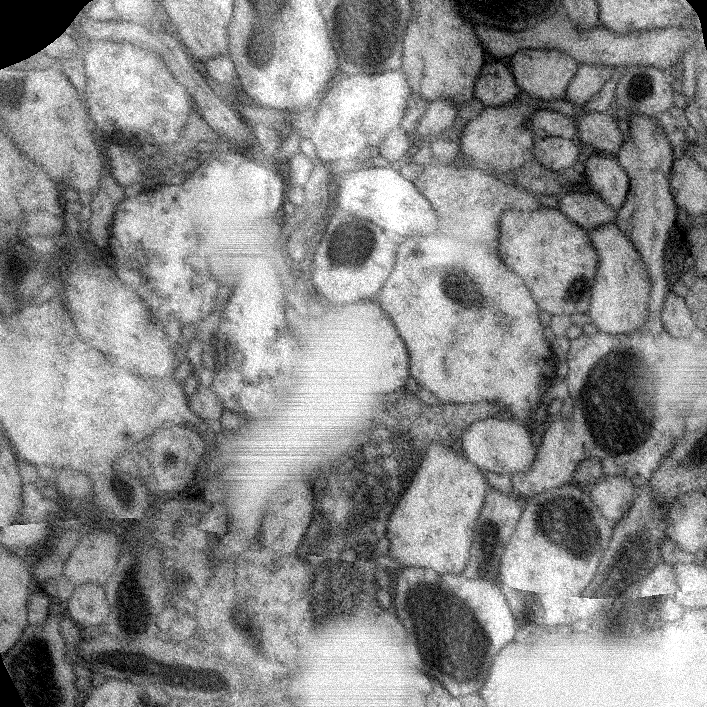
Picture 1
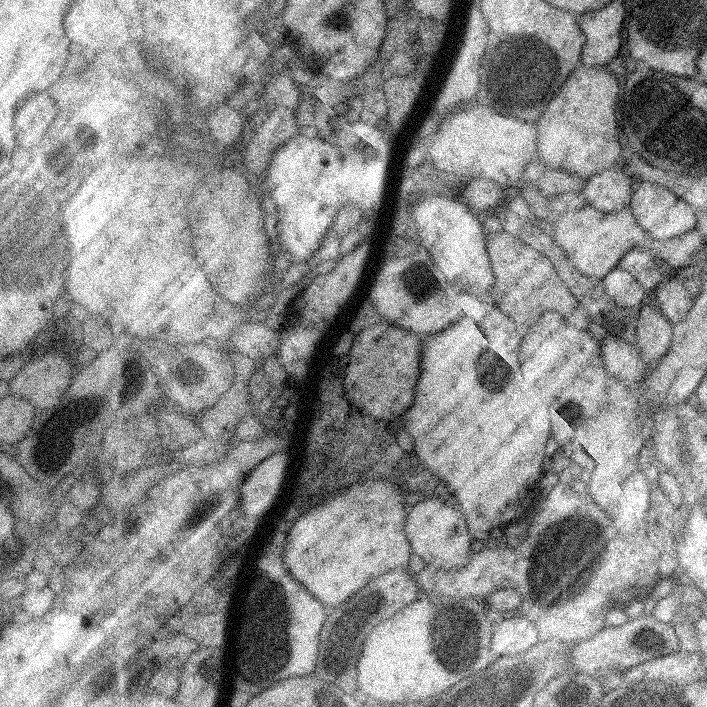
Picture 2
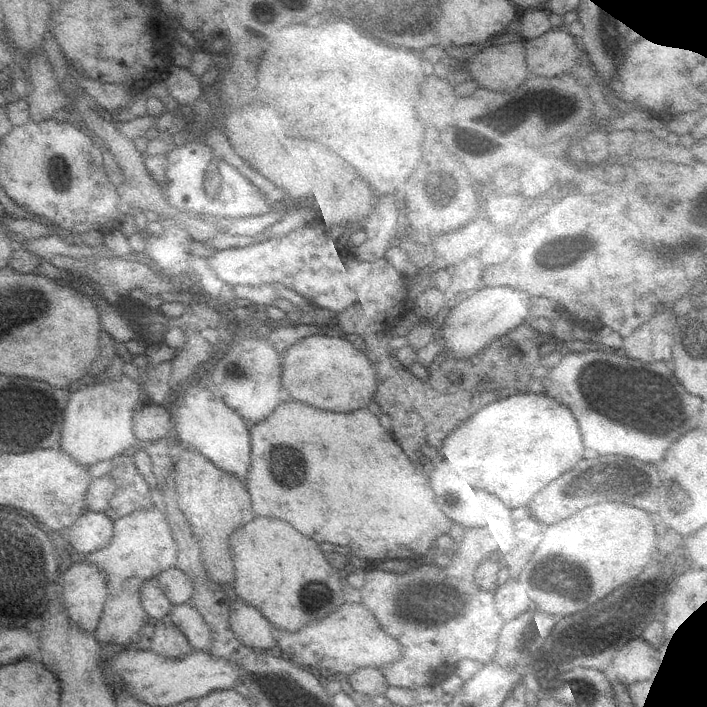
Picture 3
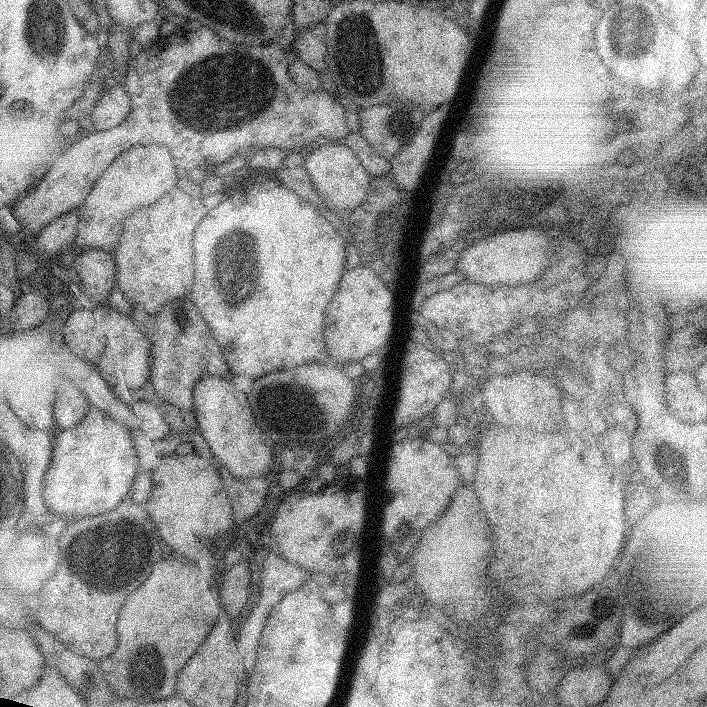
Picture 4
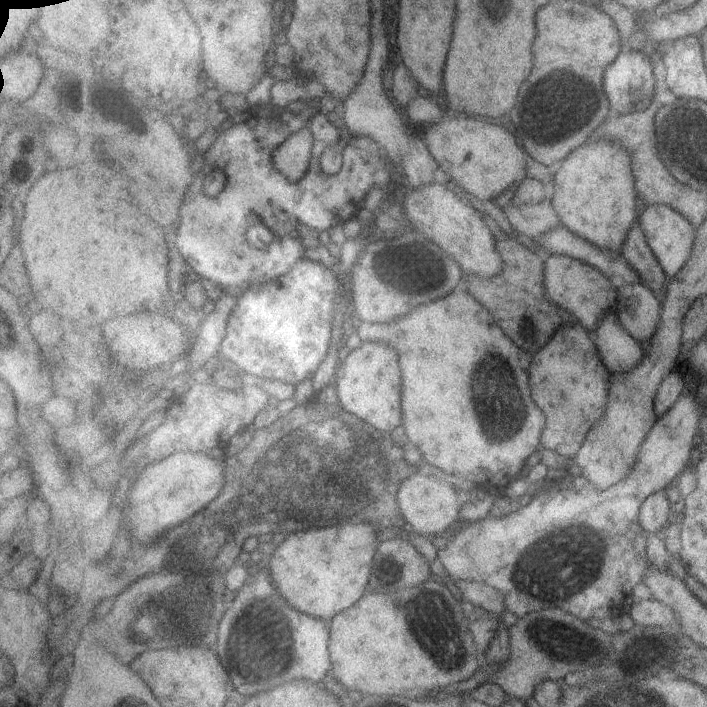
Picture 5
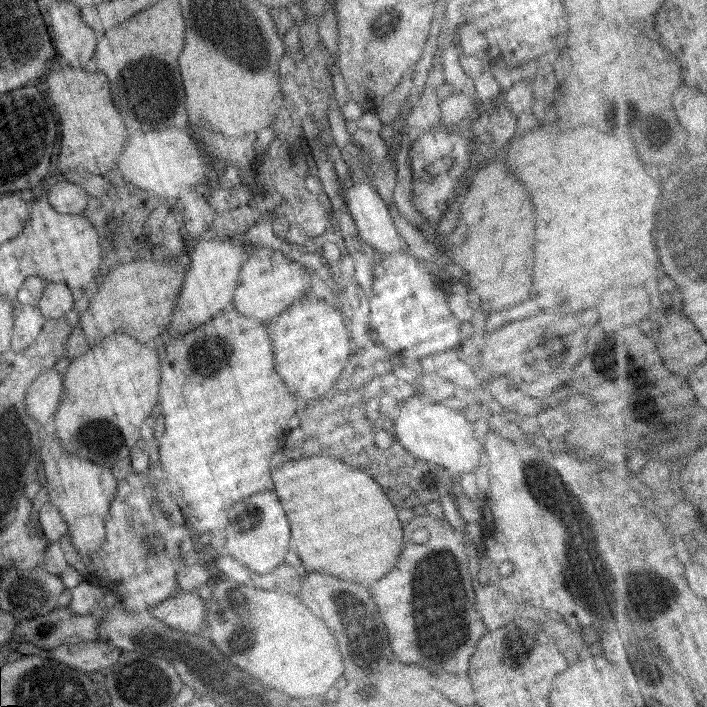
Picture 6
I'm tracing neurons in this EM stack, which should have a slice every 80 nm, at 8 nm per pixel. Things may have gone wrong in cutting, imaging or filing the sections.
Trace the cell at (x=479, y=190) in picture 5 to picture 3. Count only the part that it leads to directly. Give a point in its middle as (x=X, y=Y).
(x=97, y=420)

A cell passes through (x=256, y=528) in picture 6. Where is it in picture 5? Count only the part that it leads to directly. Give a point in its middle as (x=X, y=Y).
(x=432, y=505)

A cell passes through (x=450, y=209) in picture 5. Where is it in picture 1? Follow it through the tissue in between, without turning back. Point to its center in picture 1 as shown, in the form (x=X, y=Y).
(x=398, y=204)

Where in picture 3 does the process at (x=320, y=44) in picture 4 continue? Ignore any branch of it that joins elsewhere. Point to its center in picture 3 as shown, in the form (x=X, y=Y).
(x=512, y=599)

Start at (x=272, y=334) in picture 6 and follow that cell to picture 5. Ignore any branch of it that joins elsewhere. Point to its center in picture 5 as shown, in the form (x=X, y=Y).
(x=371, y=383)

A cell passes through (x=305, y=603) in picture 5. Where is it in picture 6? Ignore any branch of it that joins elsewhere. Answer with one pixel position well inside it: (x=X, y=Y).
(x=341, y=526)

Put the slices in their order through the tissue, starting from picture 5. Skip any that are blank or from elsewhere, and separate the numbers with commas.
5, 4, 1, 2, 3, 6

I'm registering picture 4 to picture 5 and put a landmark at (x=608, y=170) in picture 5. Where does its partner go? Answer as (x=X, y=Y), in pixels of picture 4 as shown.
(x=77, y=478)

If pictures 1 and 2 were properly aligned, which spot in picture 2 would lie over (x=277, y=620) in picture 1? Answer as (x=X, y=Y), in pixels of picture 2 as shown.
(x=164, y=545)

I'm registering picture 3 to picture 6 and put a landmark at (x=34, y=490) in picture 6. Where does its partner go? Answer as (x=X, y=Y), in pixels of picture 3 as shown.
(x=335, y=684)

